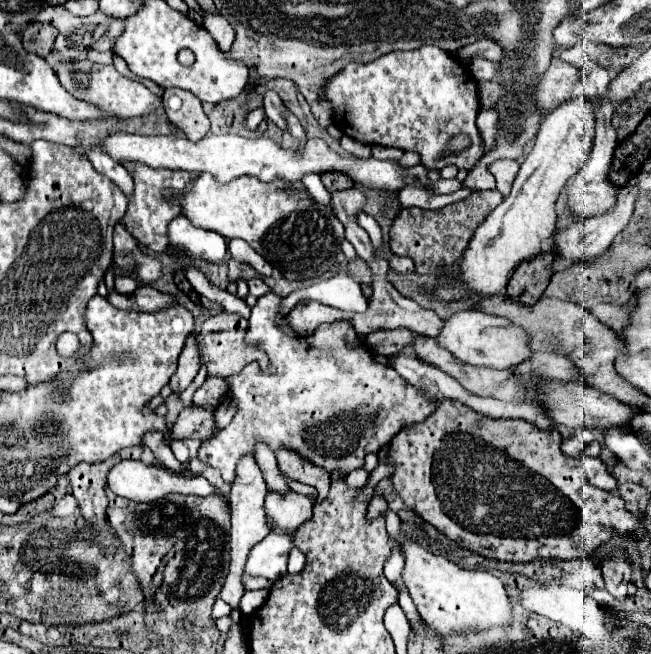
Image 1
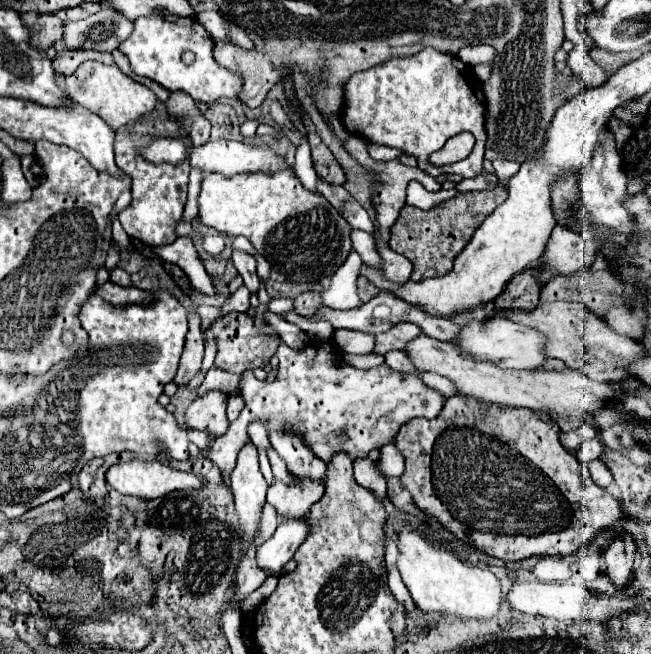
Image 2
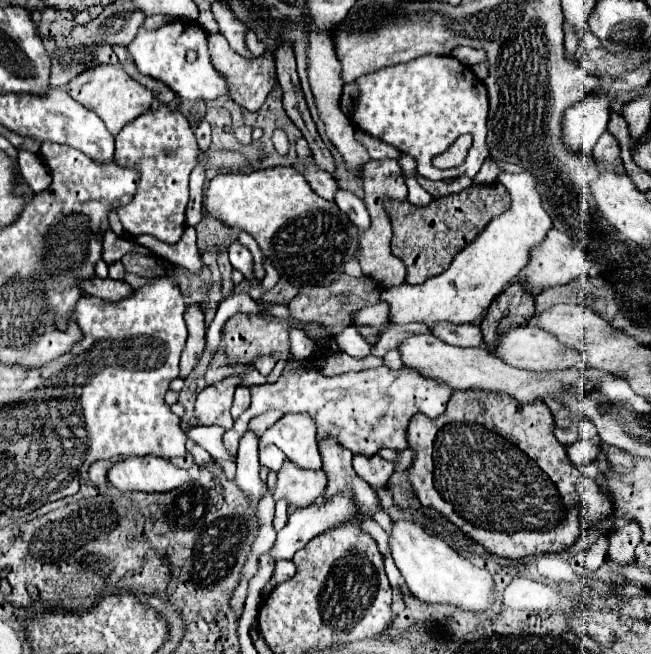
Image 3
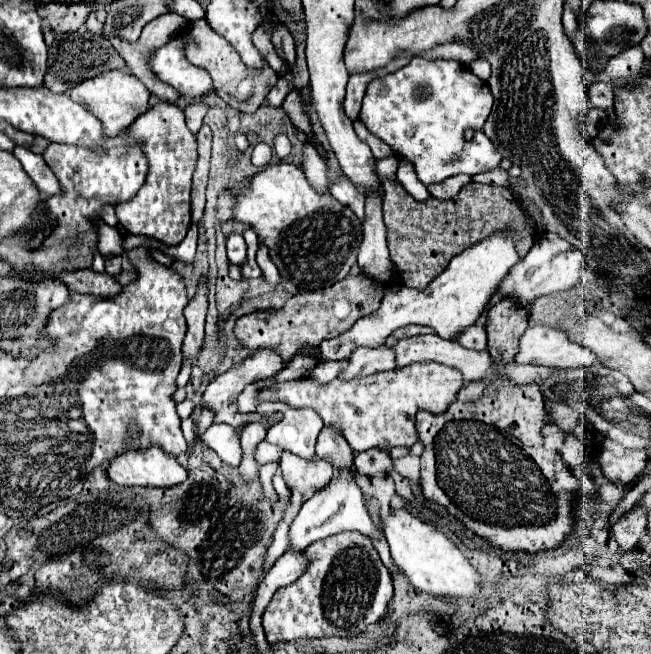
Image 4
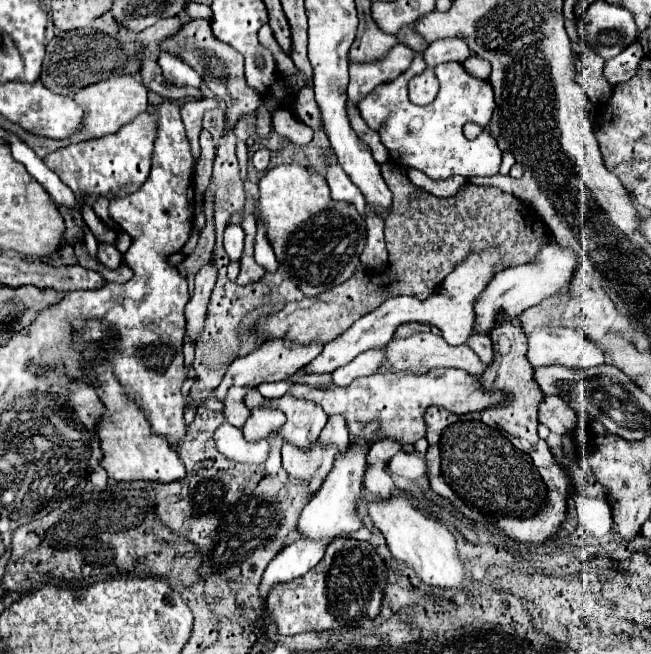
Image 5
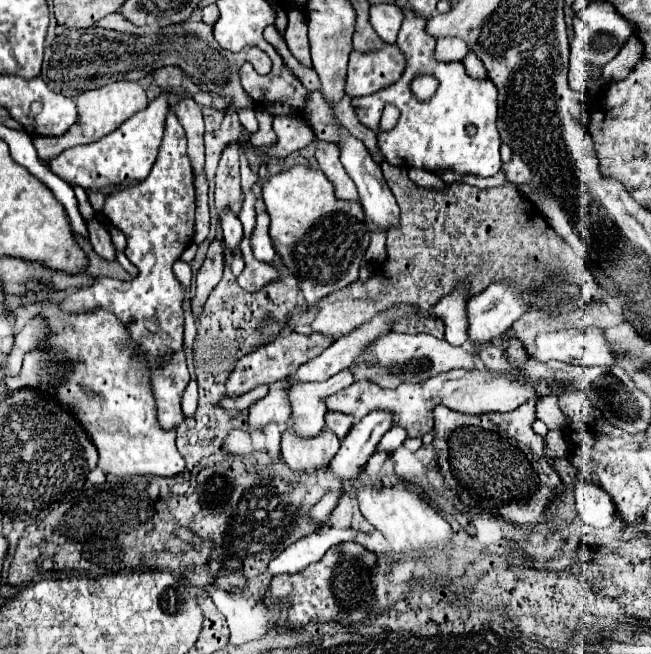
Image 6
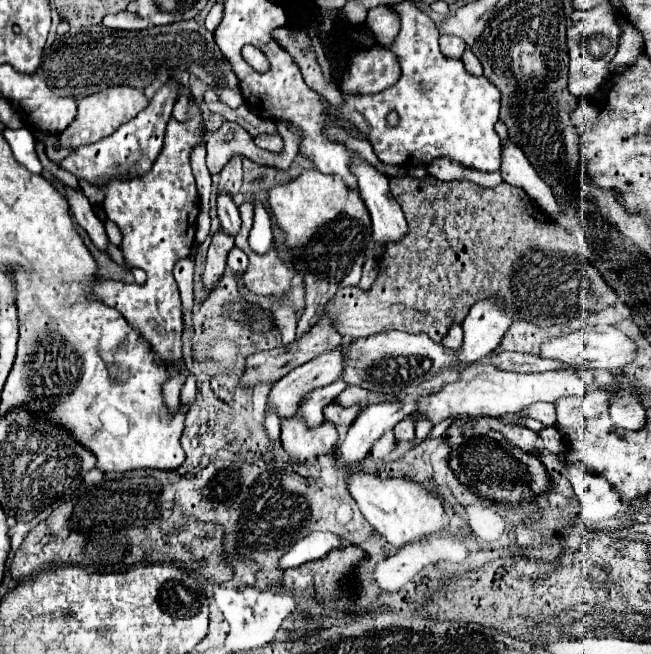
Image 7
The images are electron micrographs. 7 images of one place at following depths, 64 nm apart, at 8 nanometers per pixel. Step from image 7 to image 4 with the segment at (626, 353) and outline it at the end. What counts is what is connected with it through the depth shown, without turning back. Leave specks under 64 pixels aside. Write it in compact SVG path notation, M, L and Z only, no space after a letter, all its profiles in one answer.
M530 326L518 340L516 364L546 368L582 368L596 364L596 356L566 338L564 332L550 326Z

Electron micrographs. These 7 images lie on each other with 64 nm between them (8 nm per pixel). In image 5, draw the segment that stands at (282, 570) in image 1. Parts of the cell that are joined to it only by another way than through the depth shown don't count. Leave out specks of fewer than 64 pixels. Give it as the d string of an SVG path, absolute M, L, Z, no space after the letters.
M360 442L352 444L346 454L338 456L334 462L332 472L320 486L320 490L314 494L314 498L306 504L298 518L298 534L304 540L324 540L334 538L342 532L356 532L364 528L364 522L358 514L358 502L360 502L360 490L362 490L362 476L366 472L366 452L368 446Z

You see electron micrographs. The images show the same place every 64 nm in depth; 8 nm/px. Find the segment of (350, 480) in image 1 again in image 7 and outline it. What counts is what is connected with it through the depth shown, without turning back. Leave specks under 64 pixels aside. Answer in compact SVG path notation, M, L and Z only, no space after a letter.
M408 418L400 420L400 424L394 426L394 440L396 442L402 442L402 440L412 440L412 438L414 438L412 420L408 420Z

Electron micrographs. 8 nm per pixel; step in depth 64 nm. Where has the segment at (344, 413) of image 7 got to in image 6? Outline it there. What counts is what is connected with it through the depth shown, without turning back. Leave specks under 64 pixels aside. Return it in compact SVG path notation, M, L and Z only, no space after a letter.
M326 412L326 430L334 432L338 440L344 440L344 436L352 428L352 418L348 414L338 414L338 412Z

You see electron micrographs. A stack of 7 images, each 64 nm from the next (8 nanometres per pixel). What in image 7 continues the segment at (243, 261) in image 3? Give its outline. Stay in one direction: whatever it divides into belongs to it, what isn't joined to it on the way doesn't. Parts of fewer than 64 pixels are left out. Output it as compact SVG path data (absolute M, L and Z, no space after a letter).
M222 192L218 196L218 218L220 218L222 230L228 232L230 236L236 236L236 232L240 232L240 214L238 214L238 208L234 206L232 198L226 192Z

